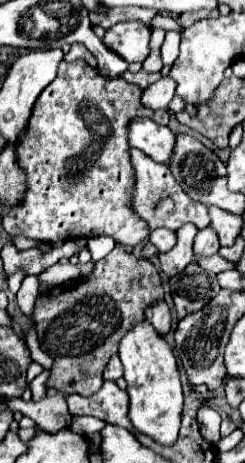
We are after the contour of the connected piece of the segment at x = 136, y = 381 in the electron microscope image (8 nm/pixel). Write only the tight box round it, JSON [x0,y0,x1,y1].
[118,321,182,445]

